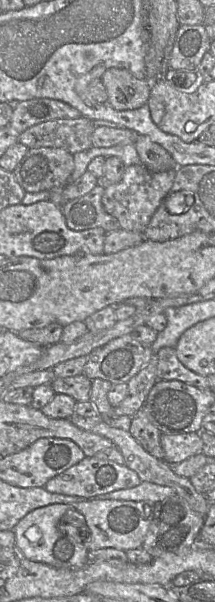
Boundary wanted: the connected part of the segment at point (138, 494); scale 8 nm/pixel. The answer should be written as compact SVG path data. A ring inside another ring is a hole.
M142 481L138 486L100 494L92 499L143 501L148 504L155 504L175 494L176 492L172 487Z

